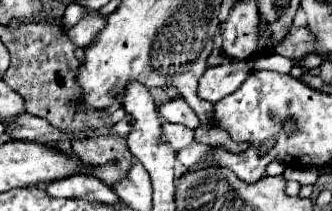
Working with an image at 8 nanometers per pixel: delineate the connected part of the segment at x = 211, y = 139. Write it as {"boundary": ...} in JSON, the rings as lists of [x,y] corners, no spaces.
{"boundary":[[[214,124],[200,125],[194,131],[194,137],[196,142],[207,145],[221,145],[224,146],[229,152],[239,153],[245,151],[250,144],[243,142],[234,142],[228,135],[228,133]]]}

